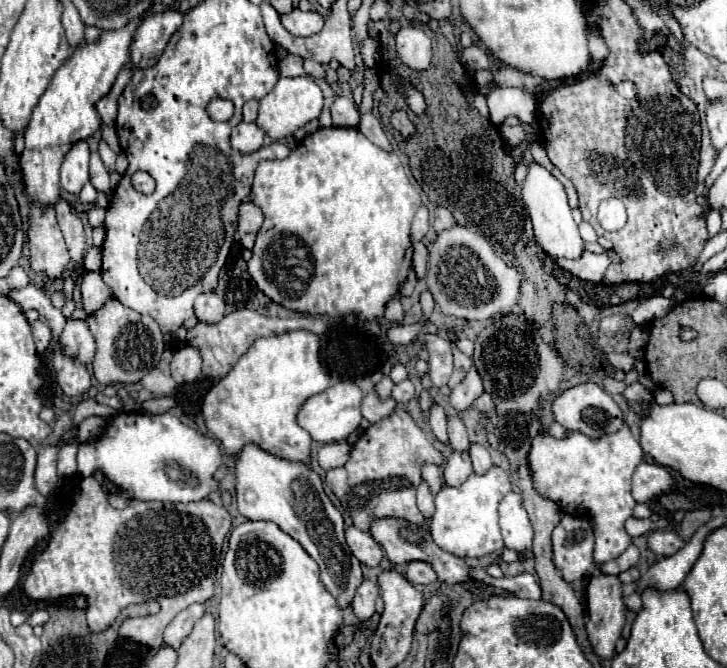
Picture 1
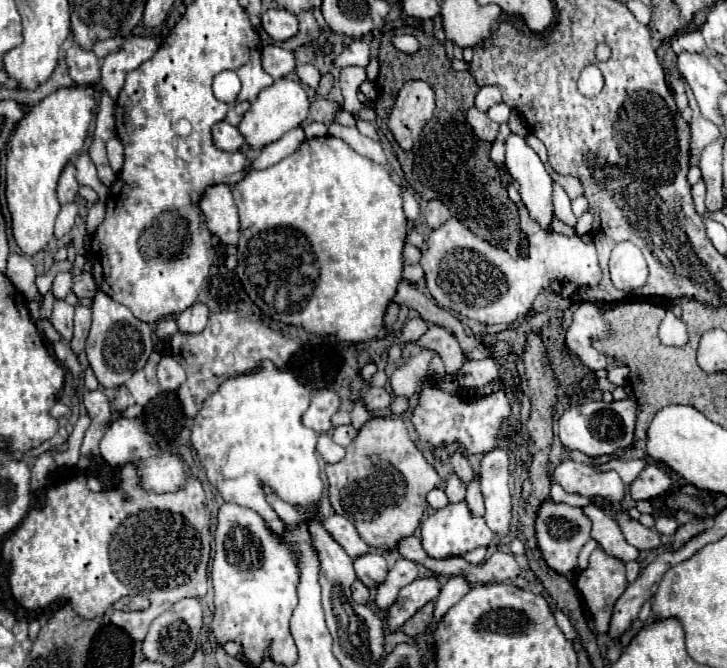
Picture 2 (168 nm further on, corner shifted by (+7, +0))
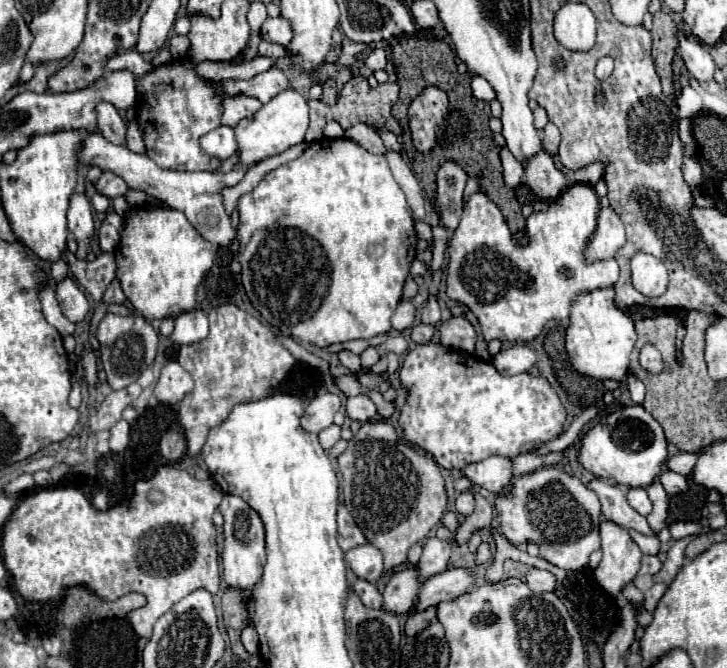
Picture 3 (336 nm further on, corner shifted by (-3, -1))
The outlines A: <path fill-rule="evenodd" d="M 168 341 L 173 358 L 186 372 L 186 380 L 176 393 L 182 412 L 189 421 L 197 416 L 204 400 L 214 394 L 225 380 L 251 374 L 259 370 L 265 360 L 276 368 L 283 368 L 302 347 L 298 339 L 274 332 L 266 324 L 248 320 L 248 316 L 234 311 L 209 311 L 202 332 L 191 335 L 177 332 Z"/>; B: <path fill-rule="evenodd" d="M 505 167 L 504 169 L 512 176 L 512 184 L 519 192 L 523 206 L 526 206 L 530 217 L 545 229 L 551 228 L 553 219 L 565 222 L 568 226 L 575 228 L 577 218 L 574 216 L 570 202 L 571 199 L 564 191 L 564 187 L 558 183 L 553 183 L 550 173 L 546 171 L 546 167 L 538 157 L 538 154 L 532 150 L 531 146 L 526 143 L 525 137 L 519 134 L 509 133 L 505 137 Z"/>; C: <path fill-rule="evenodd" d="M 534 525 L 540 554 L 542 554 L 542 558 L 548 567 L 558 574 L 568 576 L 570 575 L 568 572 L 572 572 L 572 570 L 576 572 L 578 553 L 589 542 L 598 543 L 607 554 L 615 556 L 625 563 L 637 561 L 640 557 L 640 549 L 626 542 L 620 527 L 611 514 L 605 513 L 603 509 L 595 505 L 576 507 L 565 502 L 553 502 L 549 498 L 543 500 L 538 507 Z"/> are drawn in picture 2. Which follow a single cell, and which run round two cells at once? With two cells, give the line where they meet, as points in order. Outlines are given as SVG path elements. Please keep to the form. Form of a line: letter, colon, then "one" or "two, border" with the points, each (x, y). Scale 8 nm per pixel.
A: one
B: two, border (553, 183), (551, 203), (555, 217)
C: two, border (583, 507), (583, 511), (591, 522), (590, 538), (592, 541)

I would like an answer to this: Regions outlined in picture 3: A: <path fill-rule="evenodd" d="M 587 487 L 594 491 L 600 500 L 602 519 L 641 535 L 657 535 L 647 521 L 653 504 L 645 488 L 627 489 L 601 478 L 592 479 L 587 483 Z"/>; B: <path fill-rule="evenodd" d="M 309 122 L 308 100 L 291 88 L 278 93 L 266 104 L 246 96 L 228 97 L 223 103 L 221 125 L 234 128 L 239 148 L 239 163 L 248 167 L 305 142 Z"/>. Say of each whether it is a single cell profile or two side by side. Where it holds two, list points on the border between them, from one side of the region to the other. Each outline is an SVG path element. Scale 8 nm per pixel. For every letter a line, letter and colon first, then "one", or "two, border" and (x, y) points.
A: two, border (628, 489), (625, 494), (627, 502), (646, 517)
B: two, border (263, 106), (244, 118), (235, 128)

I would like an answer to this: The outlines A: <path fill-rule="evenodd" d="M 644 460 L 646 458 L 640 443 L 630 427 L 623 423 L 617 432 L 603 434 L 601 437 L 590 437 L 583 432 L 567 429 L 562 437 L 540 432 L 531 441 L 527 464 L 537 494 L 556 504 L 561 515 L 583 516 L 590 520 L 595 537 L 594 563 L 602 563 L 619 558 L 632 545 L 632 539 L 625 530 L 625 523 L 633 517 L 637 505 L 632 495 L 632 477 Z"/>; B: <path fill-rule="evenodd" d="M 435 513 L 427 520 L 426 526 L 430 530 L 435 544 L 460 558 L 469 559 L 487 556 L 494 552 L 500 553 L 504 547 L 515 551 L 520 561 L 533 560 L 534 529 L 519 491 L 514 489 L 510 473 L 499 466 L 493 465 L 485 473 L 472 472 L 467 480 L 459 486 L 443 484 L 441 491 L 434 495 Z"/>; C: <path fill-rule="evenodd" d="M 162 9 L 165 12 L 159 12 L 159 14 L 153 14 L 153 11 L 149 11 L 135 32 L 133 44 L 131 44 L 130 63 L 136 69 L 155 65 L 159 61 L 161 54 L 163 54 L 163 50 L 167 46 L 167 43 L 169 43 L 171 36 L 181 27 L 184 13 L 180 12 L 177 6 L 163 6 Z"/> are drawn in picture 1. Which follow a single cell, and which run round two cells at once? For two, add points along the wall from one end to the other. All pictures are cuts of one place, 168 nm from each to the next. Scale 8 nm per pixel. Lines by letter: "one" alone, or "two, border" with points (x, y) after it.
A: one
B: two, border (513, 488), (498, 503), (497, 509), (498, 523), (504, 546)
C: one

